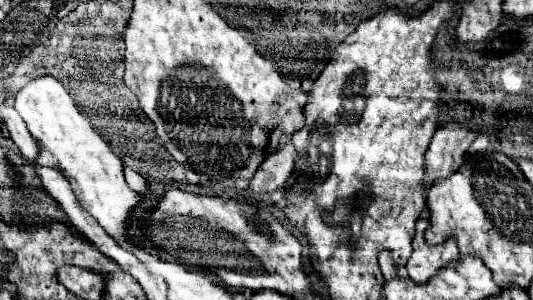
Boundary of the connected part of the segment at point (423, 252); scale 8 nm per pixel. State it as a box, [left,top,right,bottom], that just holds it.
[407,219,457,283]

